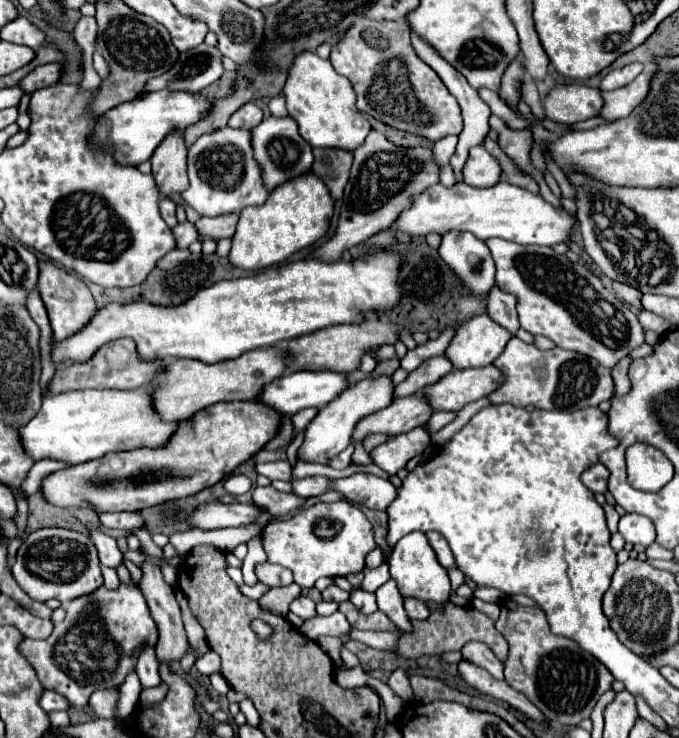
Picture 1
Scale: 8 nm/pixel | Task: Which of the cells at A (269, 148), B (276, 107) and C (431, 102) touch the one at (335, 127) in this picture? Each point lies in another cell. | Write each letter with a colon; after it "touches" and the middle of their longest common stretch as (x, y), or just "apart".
A: touches (298, 131)
B: touches (285, 103)
C: touches (350, 85)

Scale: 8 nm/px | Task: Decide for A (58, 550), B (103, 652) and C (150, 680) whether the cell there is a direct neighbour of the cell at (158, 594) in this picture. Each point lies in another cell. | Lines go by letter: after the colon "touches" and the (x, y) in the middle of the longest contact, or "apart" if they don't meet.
A: apart
B: touches (149, 612)
C: touches (156, 656)

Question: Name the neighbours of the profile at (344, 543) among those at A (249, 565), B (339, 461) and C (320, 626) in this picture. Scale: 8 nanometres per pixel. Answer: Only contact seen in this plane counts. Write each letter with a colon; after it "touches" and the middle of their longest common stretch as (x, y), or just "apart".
A: touches (263, 548)
B: apart
C: apart

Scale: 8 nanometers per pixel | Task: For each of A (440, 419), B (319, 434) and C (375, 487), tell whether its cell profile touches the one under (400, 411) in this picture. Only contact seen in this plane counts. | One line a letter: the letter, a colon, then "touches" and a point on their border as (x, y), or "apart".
A: touches (428, 418)
B: touches (369, 415)
C: apart

